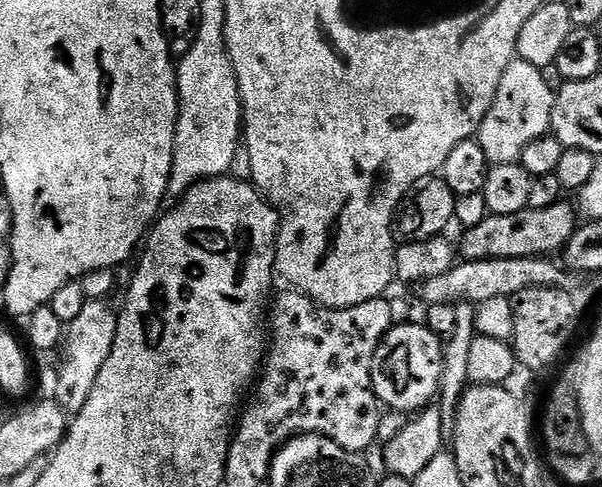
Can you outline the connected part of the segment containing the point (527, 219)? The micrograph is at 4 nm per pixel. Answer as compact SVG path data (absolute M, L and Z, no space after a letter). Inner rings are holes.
M559 200L548 208L524 209L514 215L494 215L489 213L477 227L463 231L458 244L461 259L478 260L514 260L515 258L543 258L561 251L574 236L578 228L578 215L571 201Z

